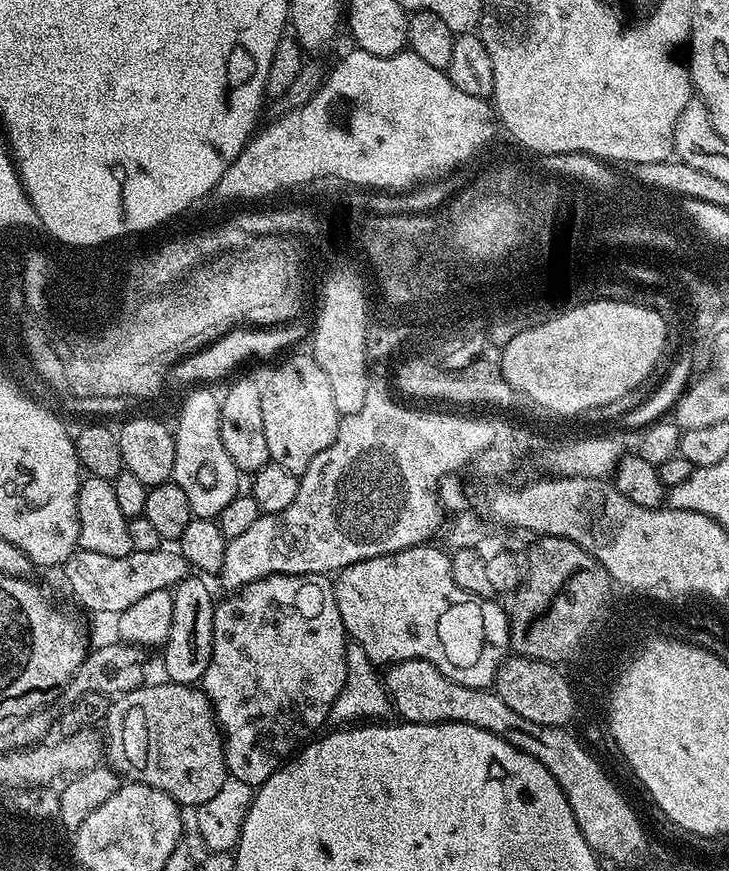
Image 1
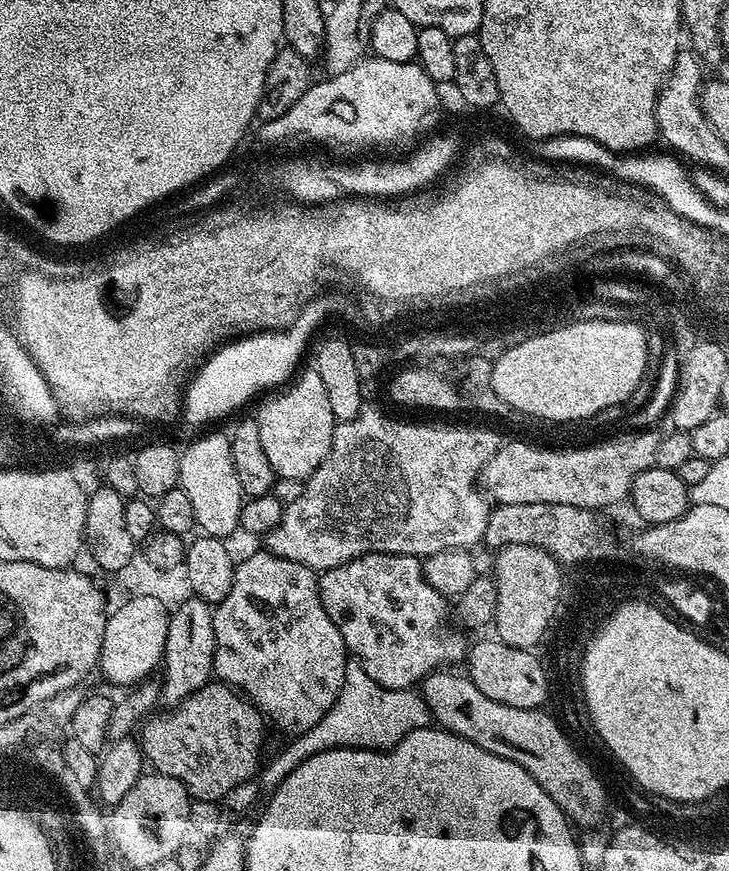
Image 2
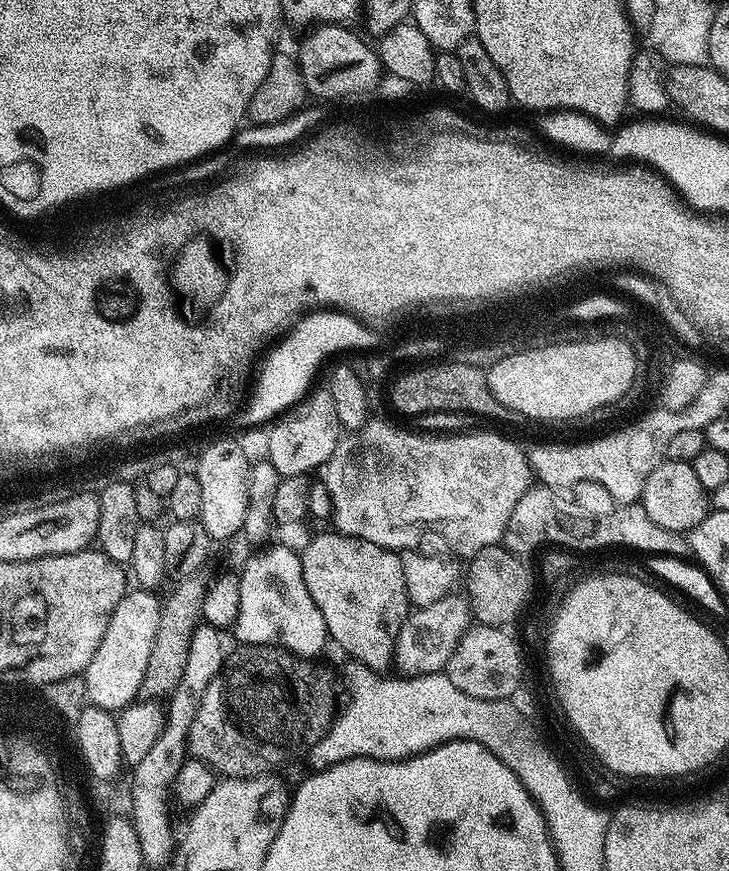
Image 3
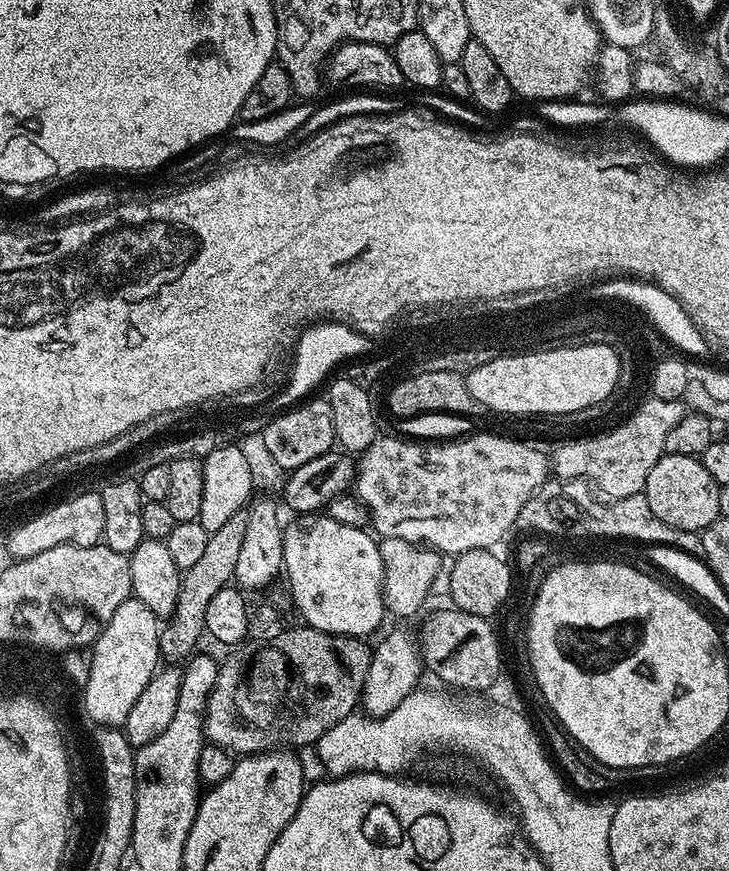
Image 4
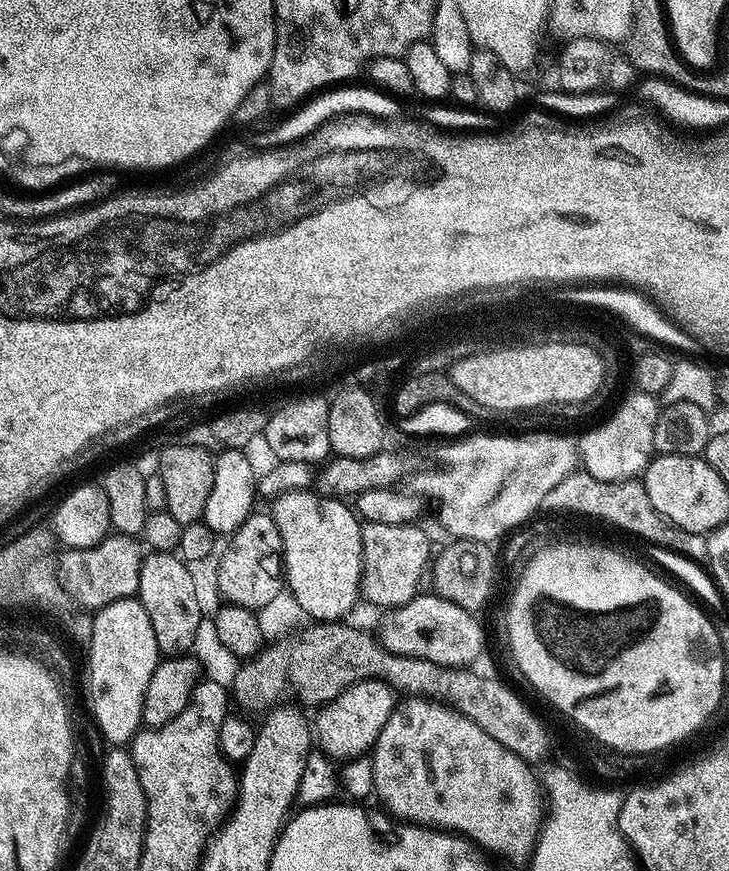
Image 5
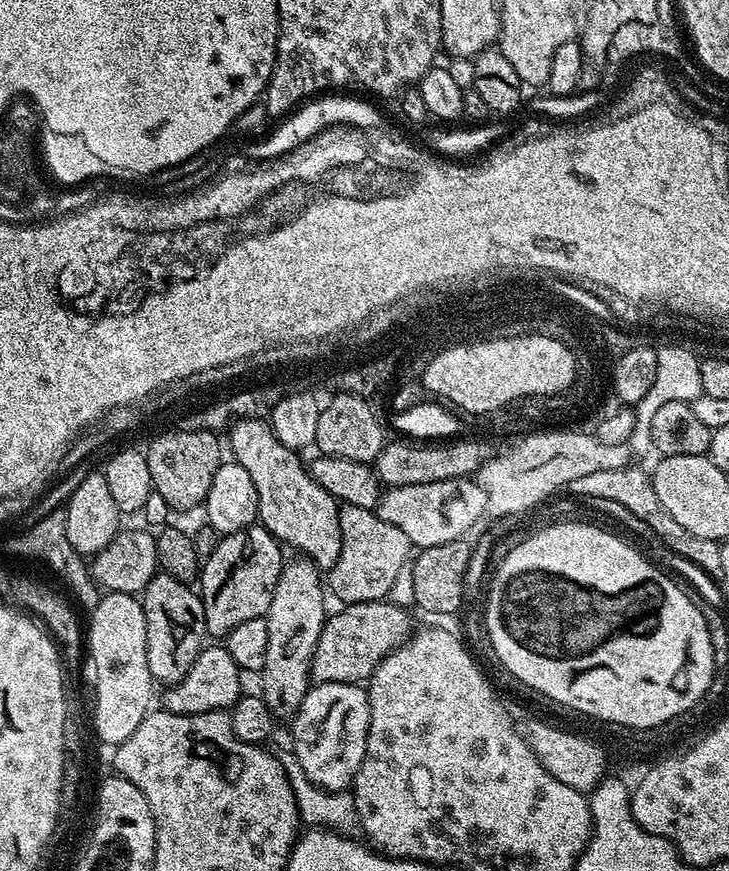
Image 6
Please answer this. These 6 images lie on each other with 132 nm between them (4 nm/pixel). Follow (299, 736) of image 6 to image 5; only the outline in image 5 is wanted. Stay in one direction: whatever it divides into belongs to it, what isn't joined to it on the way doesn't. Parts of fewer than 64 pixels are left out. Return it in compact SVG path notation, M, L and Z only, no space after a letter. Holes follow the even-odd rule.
M363 680L344 688L314 716L314 740L319 751L333 762L349 762L363 757L375 744L396 700L394 690L382 680Z

